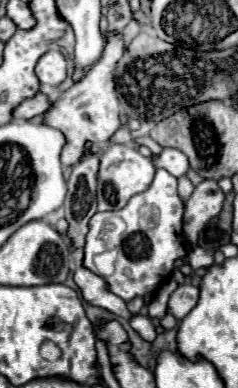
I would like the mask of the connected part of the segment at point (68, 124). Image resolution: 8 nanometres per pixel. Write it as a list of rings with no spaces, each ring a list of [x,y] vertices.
[[[110,34],[106,38],[106,46],[104,52],[100,56],[100,60],[90,68],[90,72],[84,76],[84,80],[76,82],[74,86],[70,86],[68,90],[62,92],[62,96],[58,100],[52,100],[50,108],[44,112],[44,124],[58,128],[64,136],[66,136],[66,144],[62,150],[62,164],[64,166],[74,166],[76,162],[80,162],[80,156],[84,156],[86,150],[86,142],[108,142],[108,138],[122,126],[120,124],[120,102],[114,90],[114,68],[118,64],[118,60],[124,54],[124,40],[122,34]]]

